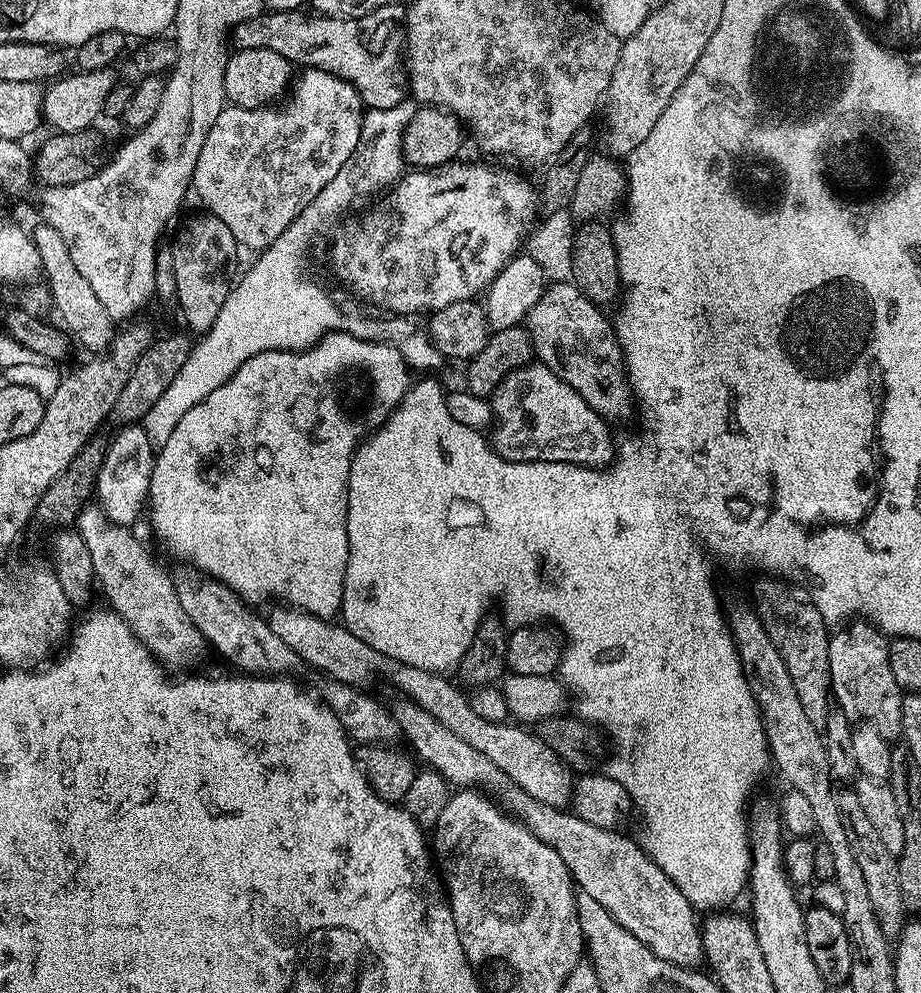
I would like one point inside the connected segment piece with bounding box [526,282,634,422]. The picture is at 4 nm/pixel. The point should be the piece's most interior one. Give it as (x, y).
(569, 335)

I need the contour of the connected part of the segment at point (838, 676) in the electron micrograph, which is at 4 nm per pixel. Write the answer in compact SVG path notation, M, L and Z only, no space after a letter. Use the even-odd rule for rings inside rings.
M856 618L837 627L829 635L828 641L832 694L835 703L840 703L837 704L839 711L846 713L849 718L874 726L874 730L878 730L878 734L882 734L882 738L889 742L899 741L904 730L902 706L905 693L901 692L898 682L894 682L888 657L889 641L885 633L875 623Z

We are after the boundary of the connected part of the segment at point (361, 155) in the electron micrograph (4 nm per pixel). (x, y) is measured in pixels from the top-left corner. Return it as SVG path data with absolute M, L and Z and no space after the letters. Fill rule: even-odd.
M406 98L398 106L390 106L390 110L370 108L365 111L362 134L354 154L350 154L342 170L338 170L338 174L334 174L334 178L330 178L330 182L326 182L322 190L318 190L318 198L309 203L312 205L312 212L316 212L316 220L324 224L324 234L335 233L355 204L363 205L367 196L375 197L383 193L400 179L406 168L402 138L410 118L414 118L417 107L417 101Z

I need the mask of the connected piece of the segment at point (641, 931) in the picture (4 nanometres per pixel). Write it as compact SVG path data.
M397 699L390 711L400 727L400 736L408 739L407 747L425 760L431 771L442 774L449 785L464 790L480 790L491 794L509 813L515 815L542 842L549 844L566 862L568 873L579 891L590 894L620 926L626 926L642 946L646 946L666 962L695 969L704 960L704 937L698 923L697 909L686 902L686 894L666 878L666 874L640 847L635 839L623 836L620 830L592 826L571 811L546 806L538 798L530 798L482 750L474 750L466 741L446 730L438 718L430 718L422 706L412 700Z

